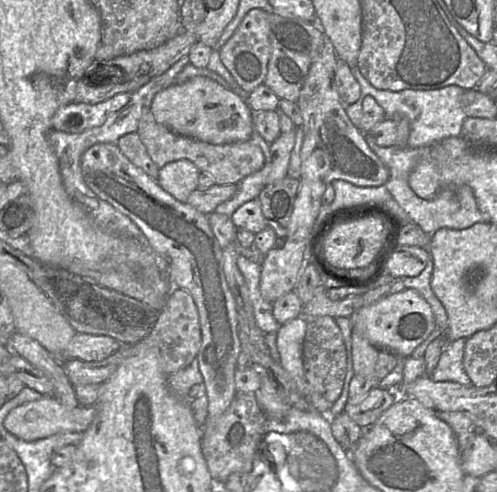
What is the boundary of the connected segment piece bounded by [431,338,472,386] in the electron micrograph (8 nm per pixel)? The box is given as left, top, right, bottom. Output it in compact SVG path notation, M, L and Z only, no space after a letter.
M467 338L447 341L437 367L431 374L434 382L457 382L471 386L471 380L463 367L464 347Z

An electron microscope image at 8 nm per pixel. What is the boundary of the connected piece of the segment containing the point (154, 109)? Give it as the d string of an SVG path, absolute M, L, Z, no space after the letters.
M203 76L159 91L150 109L155 120L173 133L213 145L250 140L253 131L252 111L248 104L232 90Z

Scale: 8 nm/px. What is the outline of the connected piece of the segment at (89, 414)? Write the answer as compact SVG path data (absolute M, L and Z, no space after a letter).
M47 395L40 400L12 409L4 419L4 427L15 437L26 442L32 442L61 432L84 432L93 421L95 413L96 408L94 405L68 409L54 396Z

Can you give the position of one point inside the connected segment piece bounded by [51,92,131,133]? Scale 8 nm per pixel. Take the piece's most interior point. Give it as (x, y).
(75, 117)

